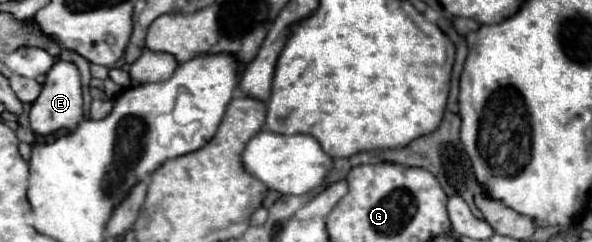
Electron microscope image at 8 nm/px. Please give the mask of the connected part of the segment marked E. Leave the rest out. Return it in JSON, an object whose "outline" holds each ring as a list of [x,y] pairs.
{"outline":[[[58,60],[48,70],[46,80],[42,84],[42,92],[40,92],[38,100],[30,108],[30,128],[36,134],[42,134],[42,136],[50,134],[50,132],[56,132],[60,128],[74,130],[78,126],[78,122],[84,118],[82,104],[84,104],[82,102],[82,80],[80,80],[78,66],[74,62]]]}

